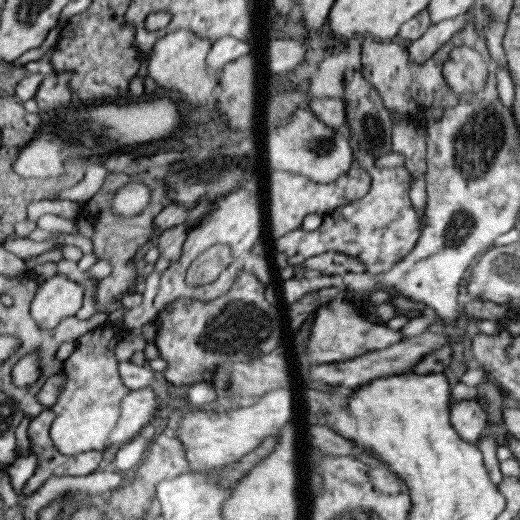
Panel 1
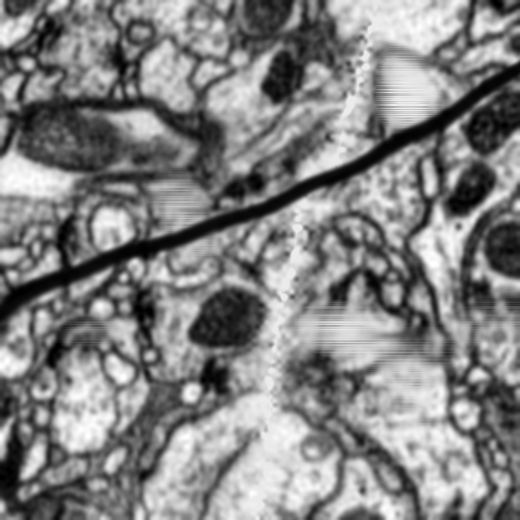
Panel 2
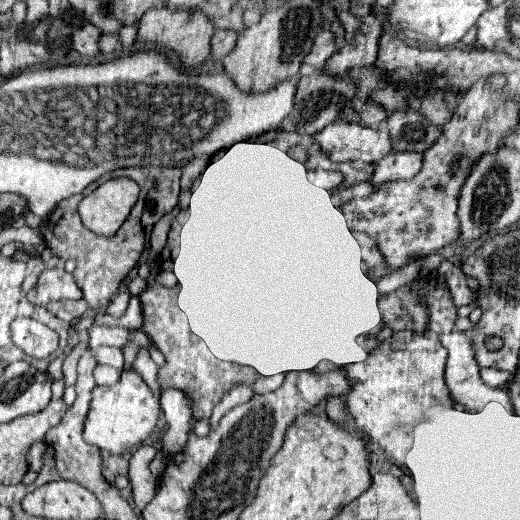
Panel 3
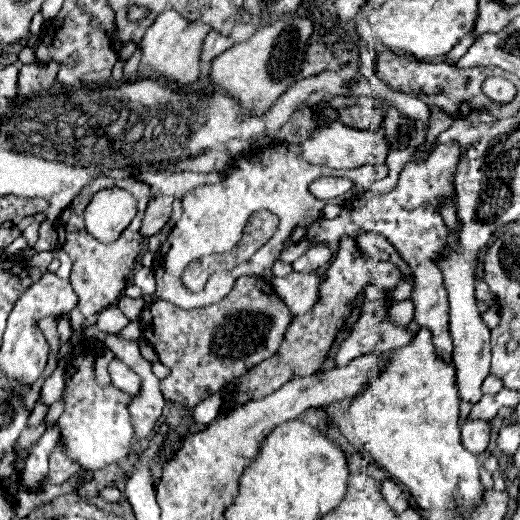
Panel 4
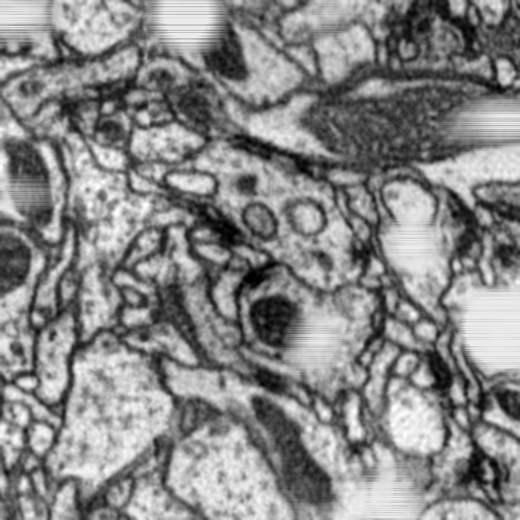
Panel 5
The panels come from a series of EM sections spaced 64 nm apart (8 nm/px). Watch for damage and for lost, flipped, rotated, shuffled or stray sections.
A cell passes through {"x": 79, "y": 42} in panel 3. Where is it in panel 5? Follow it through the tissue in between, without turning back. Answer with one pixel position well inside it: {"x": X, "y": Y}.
{"x": 405, "y": 49}

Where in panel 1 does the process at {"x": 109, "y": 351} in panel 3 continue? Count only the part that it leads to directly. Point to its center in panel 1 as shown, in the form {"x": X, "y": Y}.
{"x": 136, "y": 378}

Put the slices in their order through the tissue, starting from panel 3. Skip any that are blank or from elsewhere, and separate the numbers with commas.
3, 5, 4, 2, 1

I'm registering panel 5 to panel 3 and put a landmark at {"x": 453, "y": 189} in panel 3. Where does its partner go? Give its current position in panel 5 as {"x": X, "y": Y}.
{"x": 67, "y": 180}

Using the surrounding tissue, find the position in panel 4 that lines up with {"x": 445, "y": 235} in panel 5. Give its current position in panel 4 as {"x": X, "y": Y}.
{"x": 73, "y": 244}

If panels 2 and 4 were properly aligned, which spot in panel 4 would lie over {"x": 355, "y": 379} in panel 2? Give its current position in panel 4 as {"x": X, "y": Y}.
{"x": 362, "y": 393}

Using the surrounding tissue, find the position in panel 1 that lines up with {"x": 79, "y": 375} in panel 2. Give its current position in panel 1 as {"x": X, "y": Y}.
{"x": 91, "y": 380}

